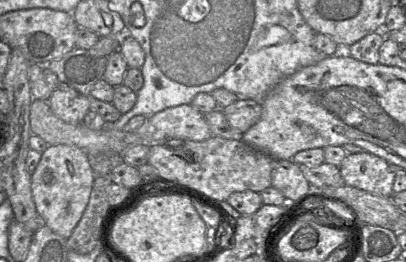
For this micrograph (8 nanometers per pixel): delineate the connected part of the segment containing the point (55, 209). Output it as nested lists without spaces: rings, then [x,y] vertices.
[[[48,145],[31,174],[32,196],[41,223],[68,239],[88,205],[94,179],[93,162],[83,150],[70,145]]]

